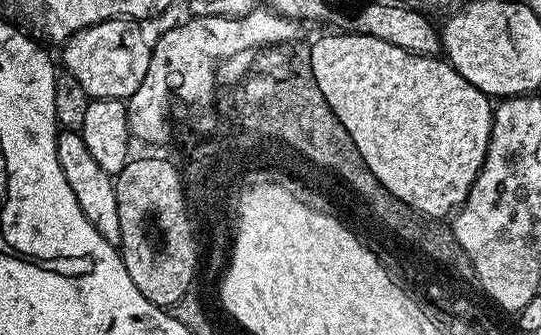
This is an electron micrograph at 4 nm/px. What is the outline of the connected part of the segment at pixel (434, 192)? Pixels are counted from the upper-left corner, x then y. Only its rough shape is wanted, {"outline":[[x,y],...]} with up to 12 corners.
{"outline":[[373,36],[309,47],[384,188],[465,202],[494,104],[444,58]]}

